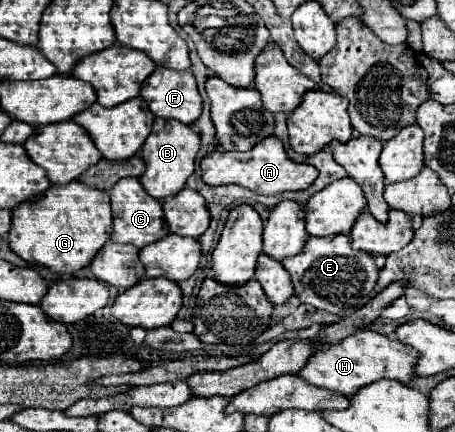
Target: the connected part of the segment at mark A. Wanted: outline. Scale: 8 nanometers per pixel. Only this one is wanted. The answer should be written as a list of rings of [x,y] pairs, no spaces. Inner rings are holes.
[[[266,137],[264,141],[260,141],[254,149],[250,149],[246,153],[214,151],[202,159],[200,167],[202,167],[202,179],[208,185],[214,185],[214,187],[242,185],[260,195],[302,191],[302,189],[308,189],[318,177],[318,169],[314,169],[312,165],[300,165],[300,163],[294,163],[292,159],[288,159],[288,155],[282,147],[282,141],[276,137]]]

